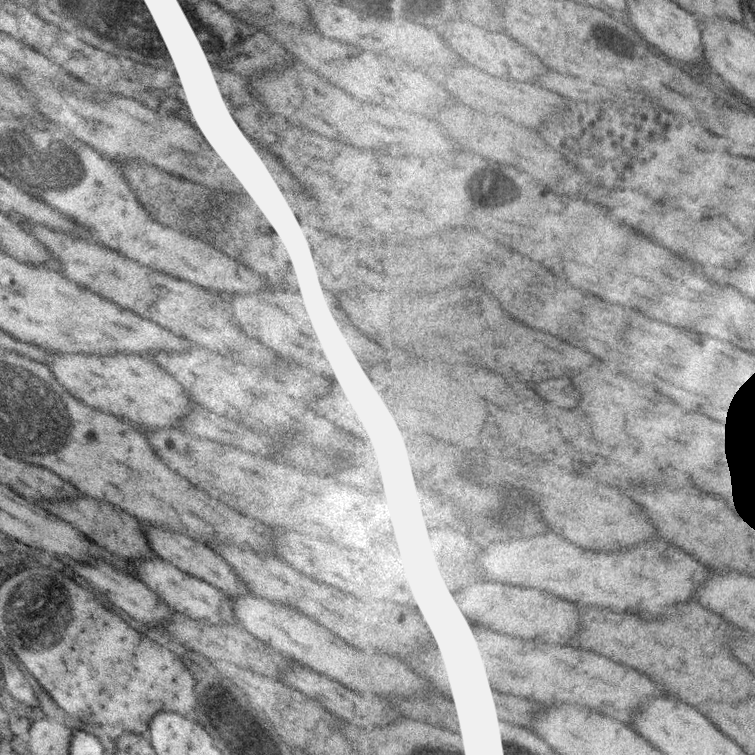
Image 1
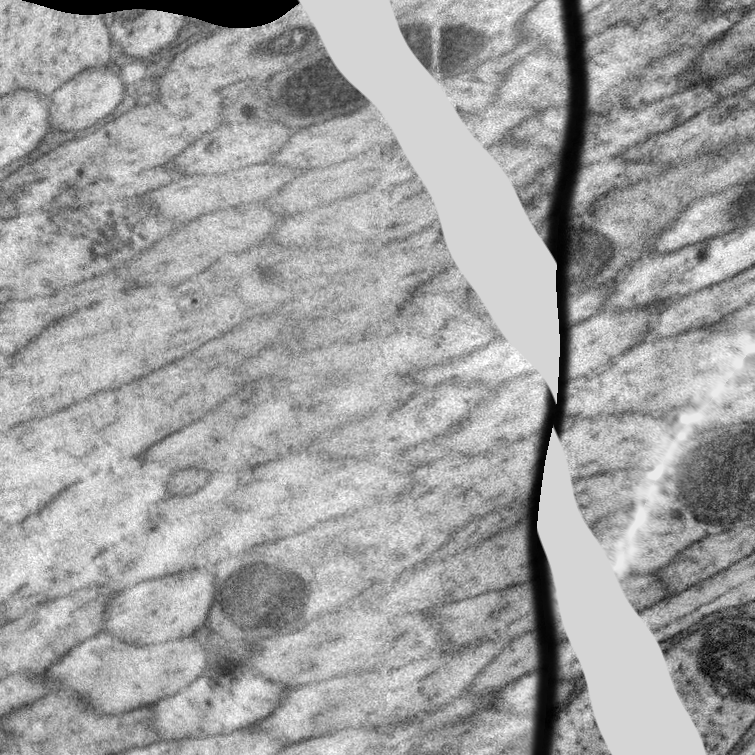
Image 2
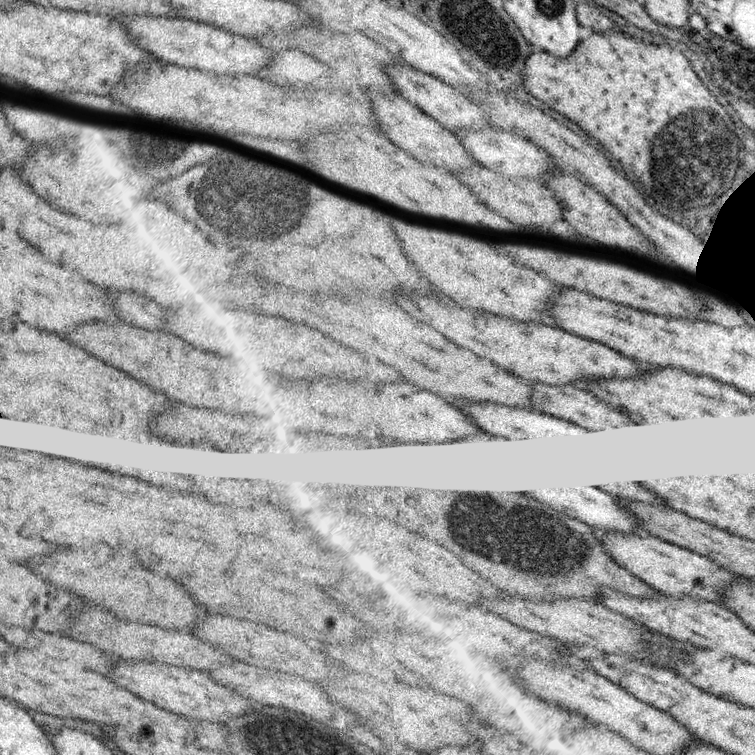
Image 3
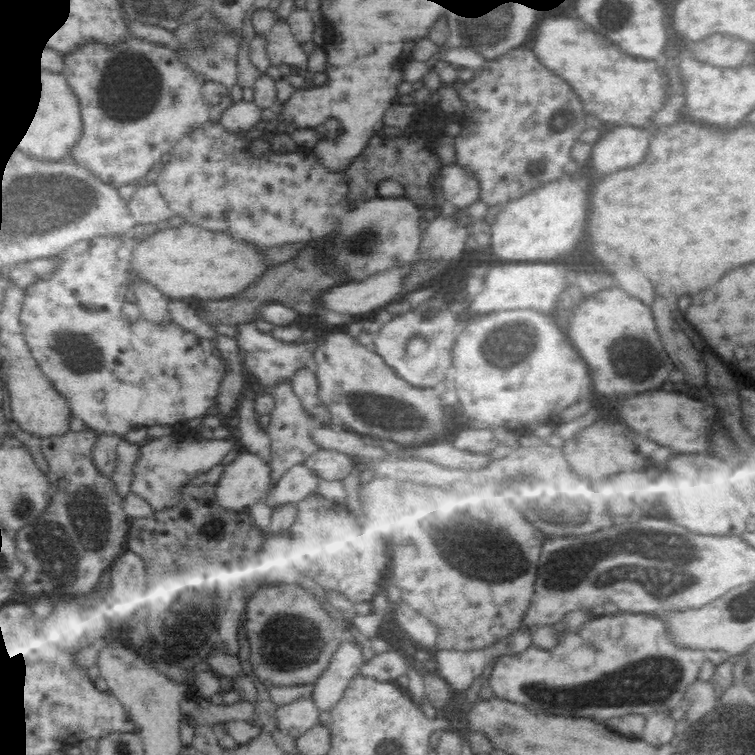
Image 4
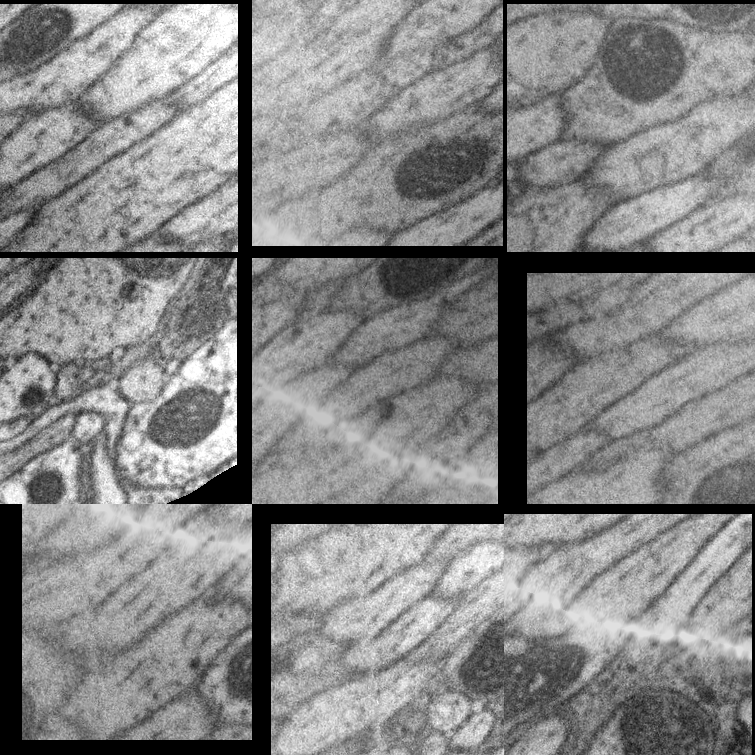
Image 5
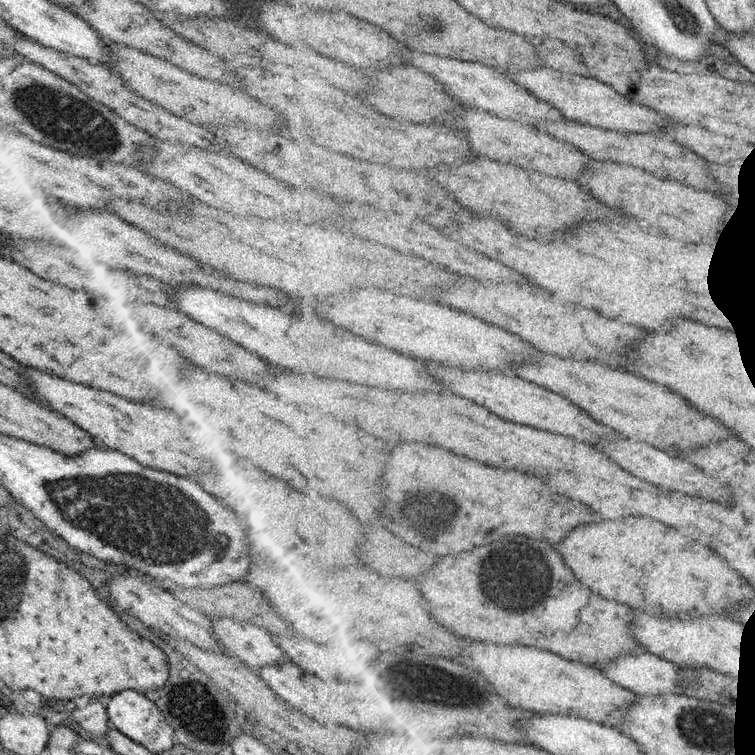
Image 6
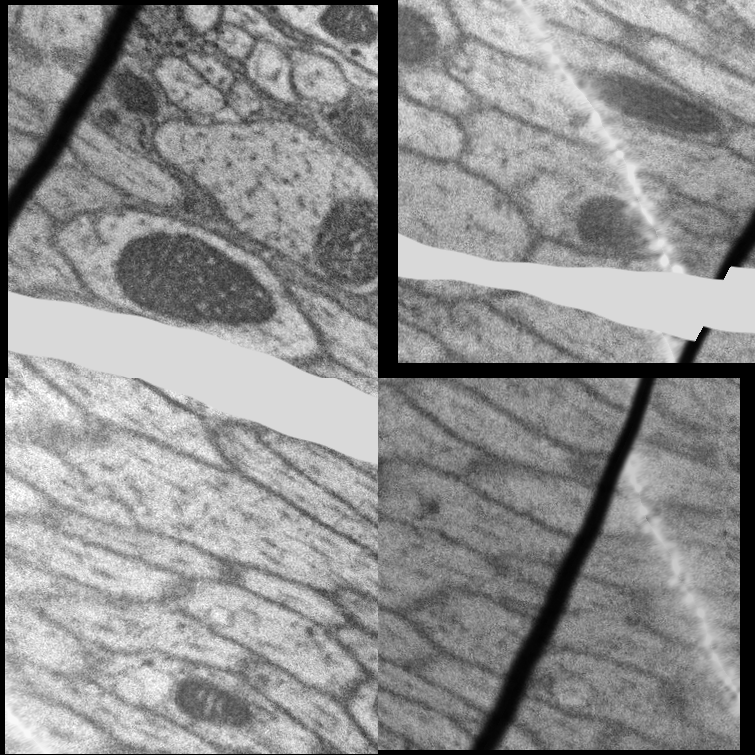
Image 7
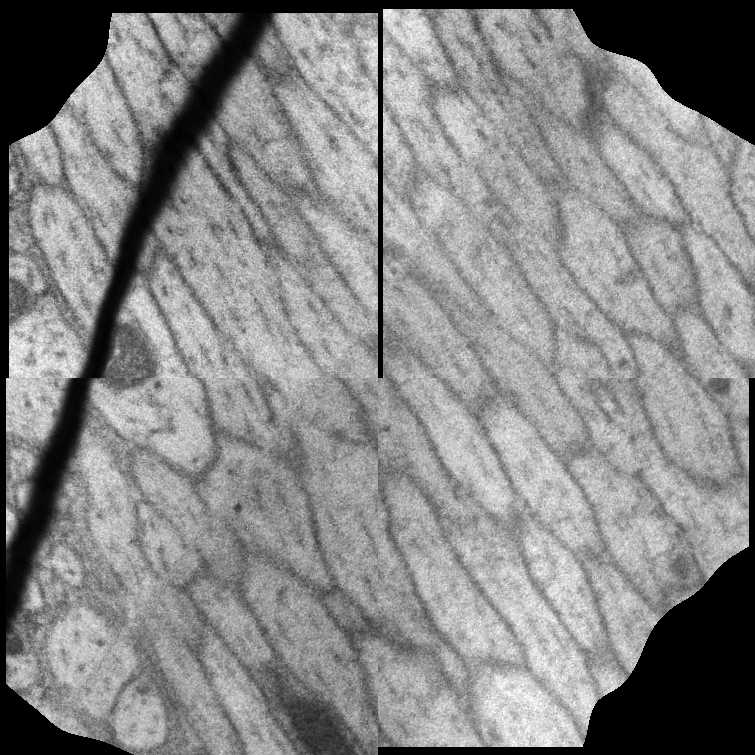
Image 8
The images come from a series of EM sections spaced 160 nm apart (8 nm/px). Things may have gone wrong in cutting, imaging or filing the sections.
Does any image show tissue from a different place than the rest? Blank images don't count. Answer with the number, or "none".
4

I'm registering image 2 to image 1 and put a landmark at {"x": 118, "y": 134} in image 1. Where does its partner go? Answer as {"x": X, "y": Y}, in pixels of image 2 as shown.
{"x": 647, "y": 179}

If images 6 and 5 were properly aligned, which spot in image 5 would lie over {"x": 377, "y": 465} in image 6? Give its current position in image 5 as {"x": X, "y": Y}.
{"x": 27, "y": 664}

